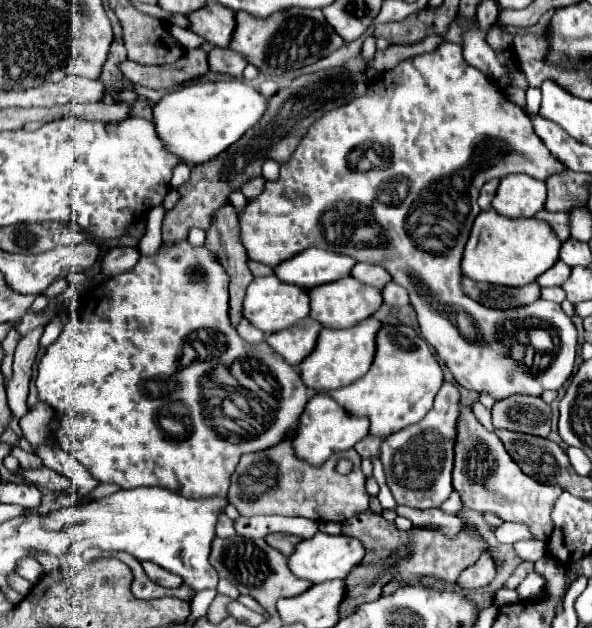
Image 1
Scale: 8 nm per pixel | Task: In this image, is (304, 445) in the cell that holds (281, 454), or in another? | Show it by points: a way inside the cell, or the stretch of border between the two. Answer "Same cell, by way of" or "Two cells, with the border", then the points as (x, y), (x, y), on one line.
Two cells, with the border (292, 432), (291, 444), (294, 454), (296, 454), (298, 459), (304, 460), (312, 467), (321, 467), (333, 454), (354, 448)

